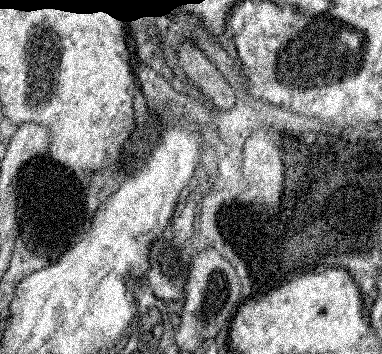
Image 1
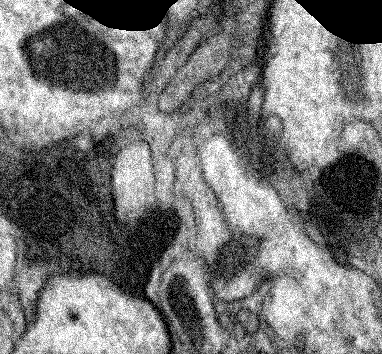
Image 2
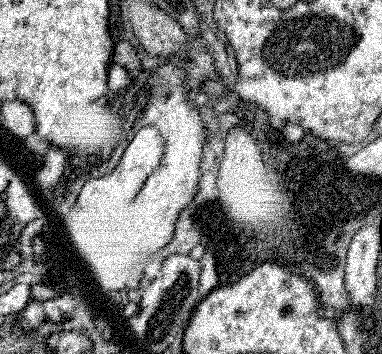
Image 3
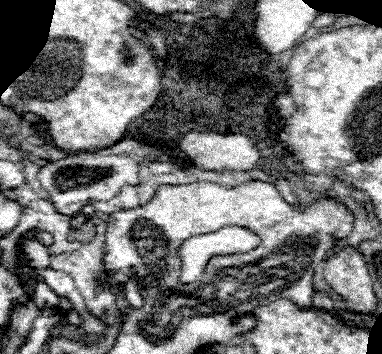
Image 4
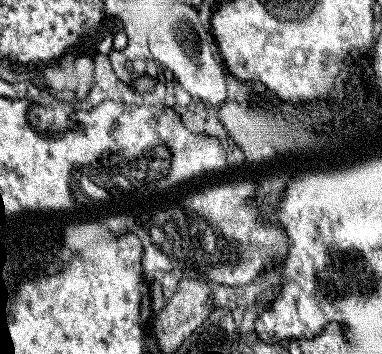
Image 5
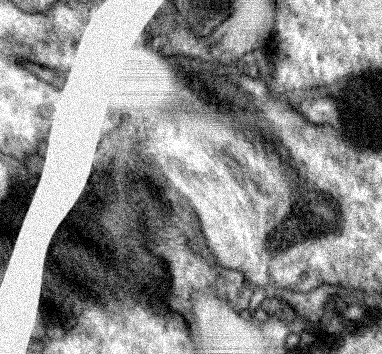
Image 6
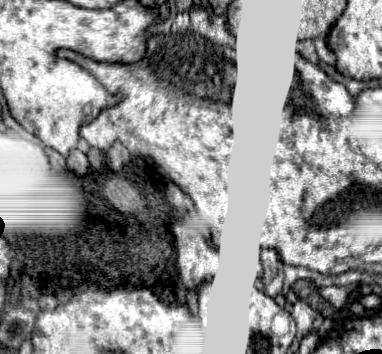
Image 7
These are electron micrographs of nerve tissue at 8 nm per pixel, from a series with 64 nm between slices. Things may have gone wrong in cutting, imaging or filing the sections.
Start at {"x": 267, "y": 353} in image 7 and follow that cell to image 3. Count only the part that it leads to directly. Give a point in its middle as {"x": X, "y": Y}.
{"x": 166, "y": 305}

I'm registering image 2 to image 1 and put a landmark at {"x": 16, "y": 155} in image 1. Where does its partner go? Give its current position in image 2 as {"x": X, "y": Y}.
{"x": 377, "y": 155}

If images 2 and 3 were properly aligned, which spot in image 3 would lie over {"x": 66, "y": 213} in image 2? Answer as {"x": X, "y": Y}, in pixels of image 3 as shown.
{"x": 303, "y": 204}

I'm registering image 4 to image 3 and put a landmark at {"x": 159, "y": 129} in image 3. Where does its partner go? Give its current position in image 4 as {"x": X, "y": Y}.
{"x": 262, "y": 233}

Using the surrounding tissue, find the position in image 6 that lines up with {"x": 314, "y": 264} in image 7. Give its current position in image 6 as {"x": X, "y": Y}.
{"x": 282, "y": 280}

